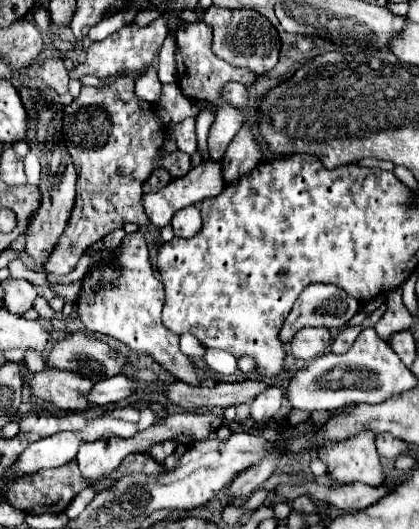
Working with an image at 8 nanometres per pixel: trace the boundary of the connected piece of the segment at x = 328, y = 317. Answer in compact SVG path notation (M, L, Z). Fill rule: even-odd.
M307 285L299 299L295 301L291 313L287 315L281 331L279 331L279 339L281 343L289 343L293 339L293 335L301 329L301 327L325 327L325 329L343 329L347 325L347 321L357 313L359 309L359 301L353 299L351 295L347 295L343 289L335 287L335 285Z

